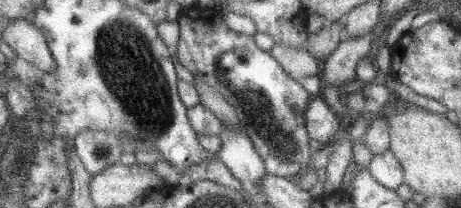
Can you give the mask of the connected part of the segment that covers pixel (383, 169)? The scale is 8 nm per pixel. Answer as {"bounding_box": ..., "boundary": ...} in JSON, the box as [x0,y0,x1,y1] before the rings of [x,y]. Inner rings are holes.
{"bounding_box":[367,149,403,190],"boundary":[[[390,149],[375,154],[367,165],[370,176],[382,186],[395,190],[403,183],[403,170]]]}

